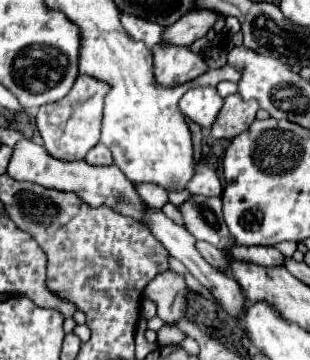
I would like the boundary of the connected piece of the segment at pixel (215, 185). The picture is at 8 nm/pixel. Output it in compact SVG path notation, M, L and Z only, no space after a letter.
M197 165L193 179L185 187L189 193L199 193L199 195L221 195L221 181L213 169L207 165Z

